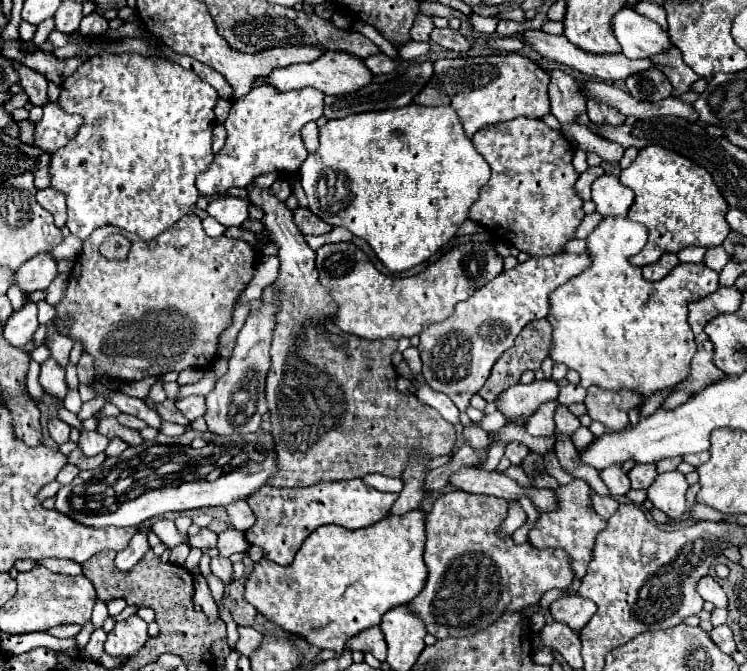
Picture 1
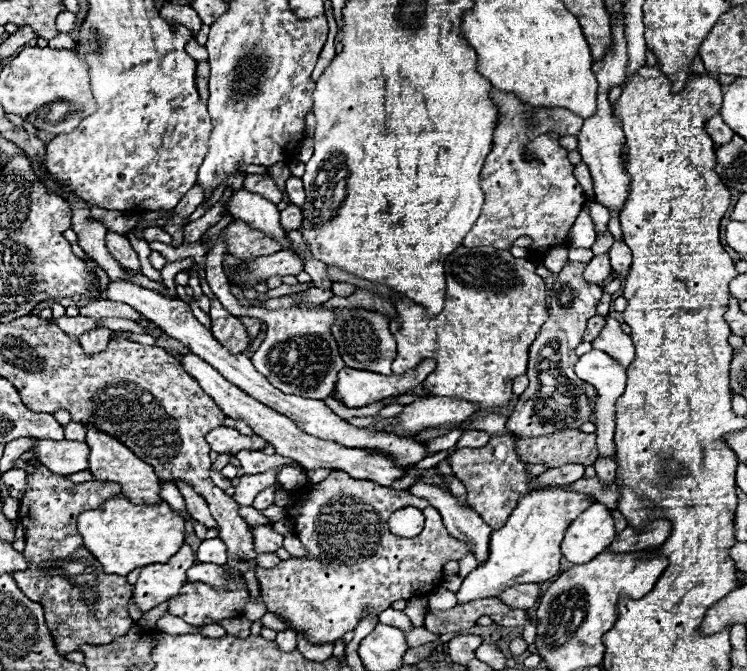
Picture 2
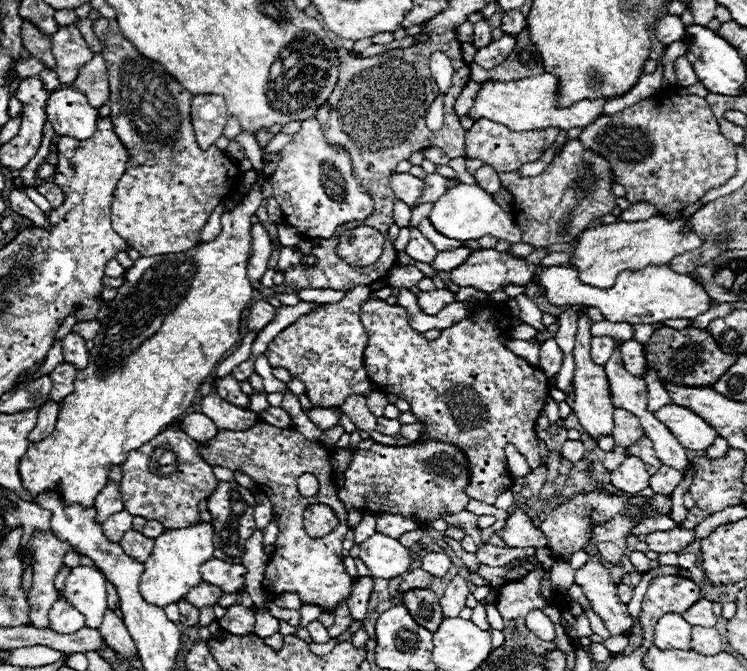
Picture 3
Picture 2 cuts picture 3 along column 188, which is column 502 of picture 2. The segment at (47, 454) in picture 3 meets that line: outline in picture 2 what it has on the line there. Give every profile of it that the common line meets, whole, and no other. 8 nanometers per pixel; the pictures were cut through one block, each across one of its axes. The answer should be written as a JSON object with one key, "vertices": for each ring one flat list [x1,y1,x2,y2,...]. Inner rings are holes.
{"vertices":[[458,246,446,258,446,302,444,310,436,316,426,316,422,308,418,308,406,296,394,292,394,308,396,316,390,320,390,330,398,342,398,356,392,362,394,374,406,372,414,368,424,358,438,360,434,372,424,381,423,387,428,395,462,398,478,404,480,410,486,408,502,408,510,402,512,396,512,380,516,376,526,374,528,364,528,346,538,336,540,326,546,320,546,292,544,280,536,274,536,264,530,260,514,258,508,250,496,250,492,246,466,248]]}

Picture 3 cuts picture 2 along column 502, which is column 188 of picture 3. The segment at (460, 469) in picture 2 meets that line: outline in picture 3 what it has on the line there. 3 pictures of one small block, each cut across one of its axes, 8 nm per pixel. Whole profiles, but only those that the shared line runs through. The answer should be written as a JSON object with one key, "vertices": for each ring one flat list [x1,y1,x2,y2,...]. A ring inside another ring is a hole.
{"vertices":[[168,428,148,442,144,448,131,451,122,464,122,496,124,508,132,516,144,516,146,520,156,520,164,528,184,528,184,524,200,522,198,502,208,498,216,490,216,476,212,466,206,464,198,454,198,442,192,440,184,430],[158,452,172,452,176,456,176,470,168,476,158,476,150,468,150,460]]}

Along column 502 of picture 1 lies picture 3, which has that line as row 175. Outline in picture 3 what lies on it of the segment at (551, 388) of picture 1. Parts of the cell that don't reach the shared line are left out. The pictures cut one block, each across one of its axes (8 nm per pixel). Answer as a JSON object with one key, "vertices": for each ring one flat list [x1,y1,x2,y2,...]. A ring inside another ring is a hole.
{"vertices":[[396,172,396,174,392,174,392,178,390,178,390,188,394,190,394,194,396,194,396,198,400,198,402,202,406,202,410,208,414,208,416,206,416,200,420,198,420,194,422,194,422,180,420,178,416,178,416,176,412,176,412,174,400,174,400,172]]}

